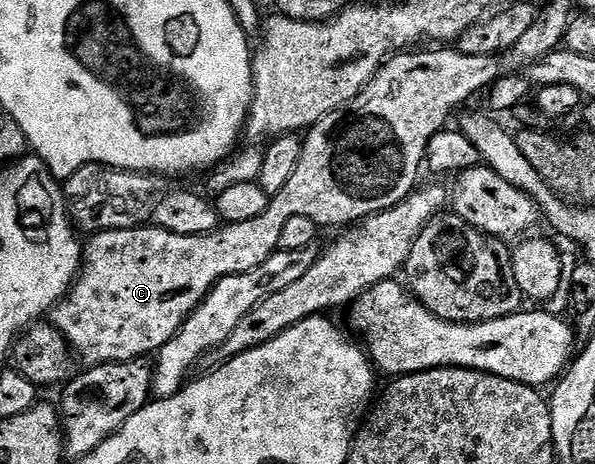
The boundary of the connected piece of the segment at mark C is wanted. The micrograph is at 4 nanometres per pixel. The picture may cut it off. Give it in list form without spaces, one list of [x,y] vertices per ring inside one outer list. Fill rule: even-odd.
[[[422,48],[417,52],[399,52],[387,57],[386,61],[382,63],[382,67],[376,72],[374,79],[362,89],[359,97],[355,98],[353,102],[349,102],[347,106],[342,107],[341,110],[324,116],[316,125],[305,131],[302,138],[300,164],[296,164],[296,172],[292,172],[292,177],[288,179],[288,184],[284,184],[284,188],[280,188],[280,192],[271,197],[268,208],[264,208],[264,212],[256,220],[244,220],[244,224],[226,224],[204,236],[180,236],[176,232],[161,230],[159,226],[153,224],[137,226],[135,230],[102,230],[99,234],[89,235],[88,241],[90,243],[87,241],[84,246],[80,277],[70,287],[70,293],[54,307],[52,311],[53,326],[66,337],[75,355],[81,361],[82,358],[86,361],[85,365],[87,367],[103,366],[109,362],[131,362],[134,358],[157,355],[159,348],[164,344],[168,344],[168,340],[172,340],[172,336],[176,336],[176,332],[182,327],[184,320],[188,320],[191,312],[202,303],[206,293],[221,278],[224,276],[236,276],[240,272],[252,272],[252,268],[264,264],[264,260],[268,260],[268,256],[274,254],[280,244],[280,231],[284,228],[286,221],[292,220],[292,216],[308,216],[308,220],[315,222],[319,228],[326,228],[326,226],[342,226],[338,228],[346,228],[351,224],[361,222],[363,218],[371,218],[372,215],[380,213],[381,210],[392,209],[396,204],[400,204],[405,200],[409,194],[413,194],[419,185],[418,173],[424,170],[429,141],[437,133],[447,129],[449,122],[446,121],[449,120],[450,113],[457,106],[464,105],[473,94],[480,93],[482,89],[483,93],[483,91],[498,81],[500,77],[498,61],[499,59],[493,54],[488,56],[468,56],[457,48]]]

